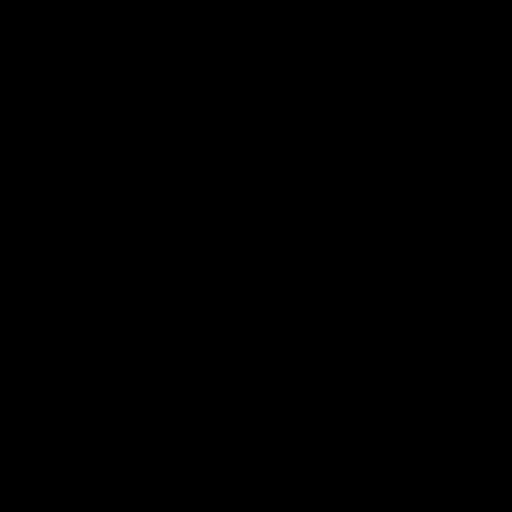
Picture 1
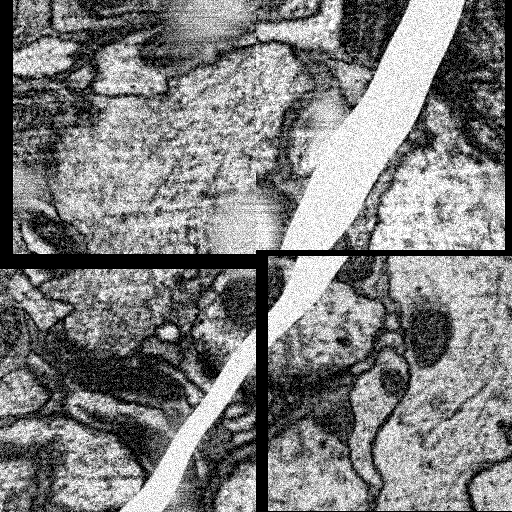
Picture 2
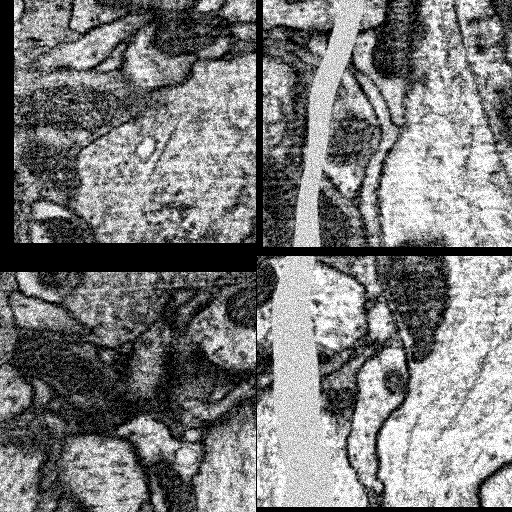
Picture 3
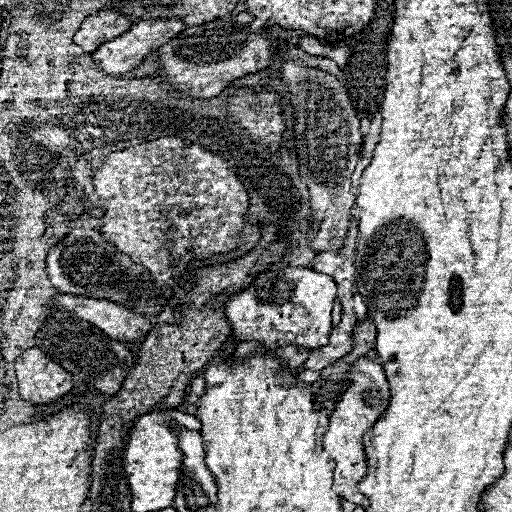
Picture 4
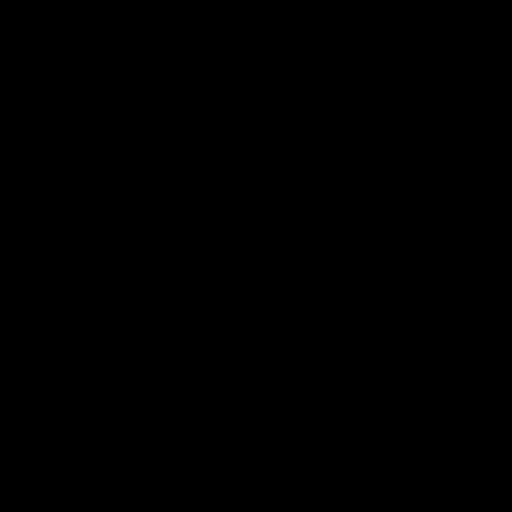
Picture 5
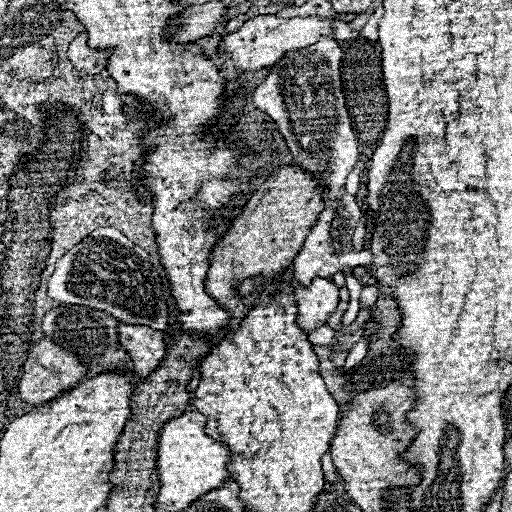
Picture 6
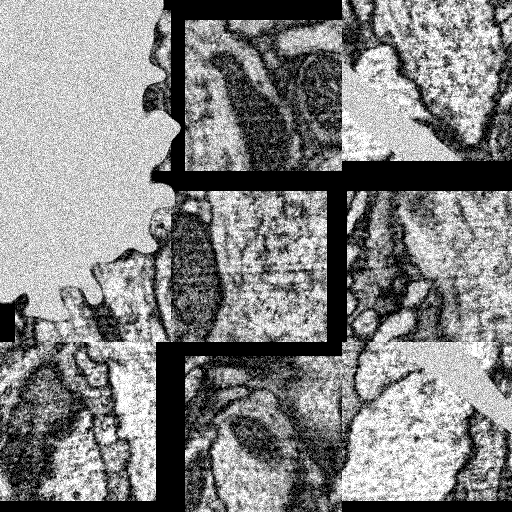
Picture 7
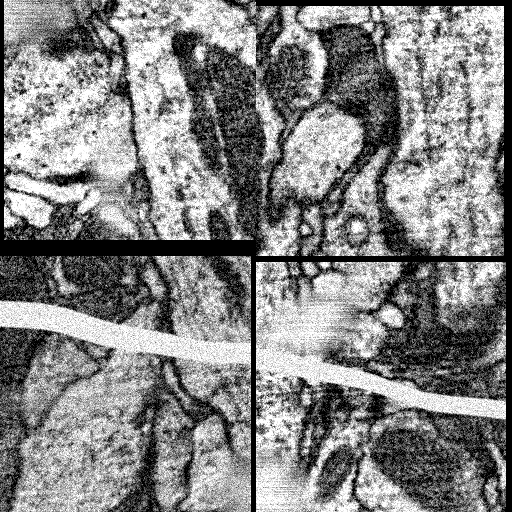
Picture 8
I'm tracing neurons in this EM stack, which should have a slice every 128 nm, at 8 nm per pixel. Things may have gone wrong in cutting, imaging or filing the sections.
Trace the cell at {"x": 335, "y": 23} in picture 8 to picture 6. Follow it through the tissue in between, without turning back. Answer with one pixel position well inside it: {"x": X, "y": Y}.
{"x": 266, "y": 38}

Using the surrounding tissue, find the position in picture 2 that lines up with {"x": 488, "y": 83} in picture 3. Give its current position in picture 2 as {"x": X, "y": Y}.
{"x": 485, "y": 98}

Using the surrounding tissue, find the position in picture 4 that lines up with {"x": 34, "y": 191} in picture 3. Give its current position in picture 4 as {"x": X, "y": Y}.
{"x": 34, "y": 206}

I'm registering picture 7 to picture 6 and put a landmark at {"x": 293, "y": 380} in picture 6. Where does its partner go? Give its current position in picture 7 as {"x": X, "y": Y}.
{"x": 471, "y": 19}

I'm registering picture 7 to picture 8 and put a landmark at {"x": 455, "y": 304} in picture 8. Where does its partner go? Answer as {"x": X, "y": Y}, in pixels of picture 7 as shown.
{"x": 481, "y": 304}

